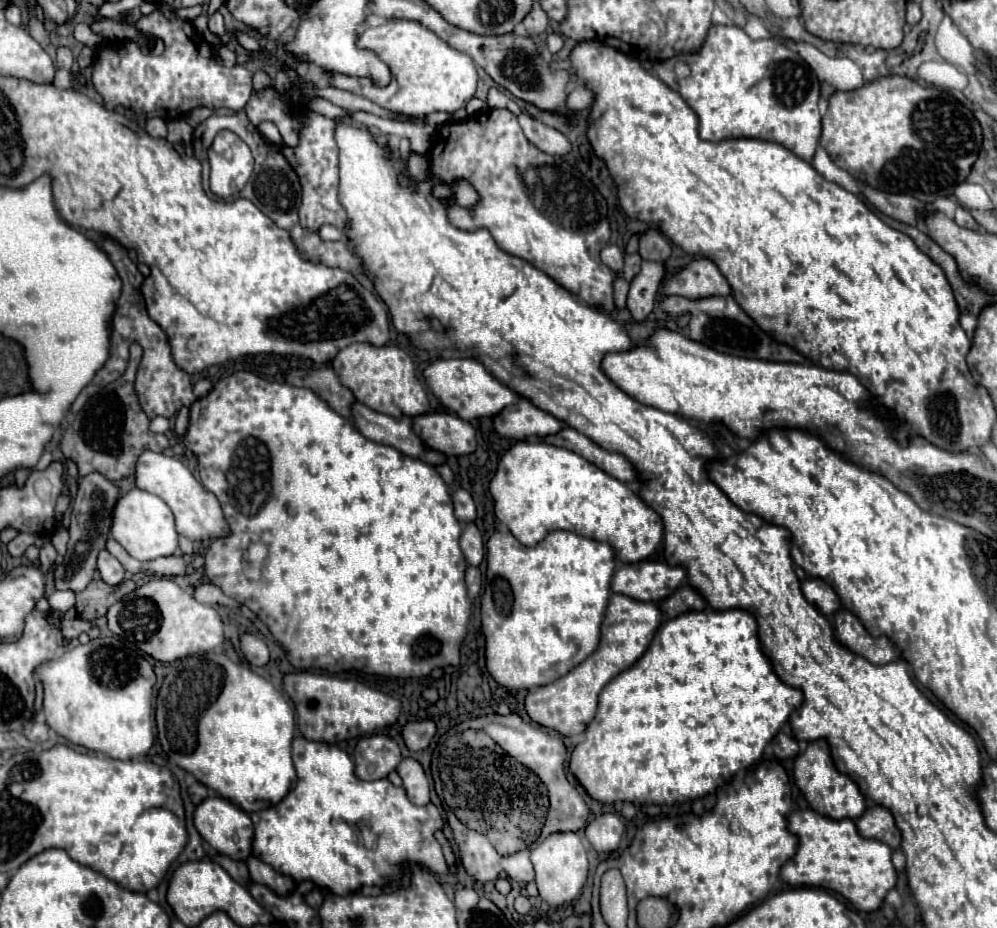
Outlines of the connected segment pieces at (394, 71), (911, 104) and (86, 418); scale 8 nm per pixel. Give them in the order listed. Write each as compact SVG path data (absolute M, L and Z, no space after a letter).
M391 19L379 27L367 27L357 39L359 49L373 51L391 69L391 83L387 87L377 87L371 79L349 77L343 73L325 73L329 83L337 89L361 95L391 113L405 115L429 115L435 111L455 113L471 97L475 97L477 71L469 55L449 47L431 29L417 21Z
M899 75L879 77L853 91L837 91L829 99L827 113L823 115L821 147L829 153L833 163L855 179L885 191L885 193L907 193L927 205L937 197L949 197L953 187L963 183L975 163L981 149L981 127L973 113L961 105L951 93L937 87L923 87L917 81Z
M133 343L131 359L125 375L113 381L111 385L107 385L95 397L91 397L89 403L75 415L75 421L71 423L71 427L65 431L65 437L61 441L61 451L67 459L75 461L79 477L99 471L105 477L119 481L123 477L135 475L135 461L143 451L151 449L151 451L163 453L169 447L169 441L165 435L153 435L149 431L149 417L139 407L137 393L133 389L139 361L141 361L141 347Z

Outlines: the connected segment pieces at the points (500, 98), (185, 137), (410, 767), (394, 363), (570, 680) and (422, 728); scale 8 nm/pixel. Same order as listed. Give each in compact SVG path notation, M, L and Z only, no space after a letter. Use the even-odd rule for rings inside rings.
M491 87L489 89L489 97L487 97L487 105L489 107L503 107L503 109L509 109L511 113L515 113L515 115L521 115L521 109L519 109L519 105L511 99L511 97L507 97L501 89L497 89L497 87Z
M179 119L179 121L169 121L167 123L167 139L171 143L183 143L183 141L189 141L191 139L191 133L193 133L193 127L185 121L185 119Z
M407 757L399 763L397 773L403 779L403 787L407 789L409 799L415 805L427 805L429 803L429 779L427 779L421 763L415 761L413 757Z
M353 343L335 355L331 365L339 381L353 391L357 401L377 413L385 413L391 417L417 417L429 411L429 397L415 375L415 365L411 357L397 345L375 347L371 343Z
M613 593L609 607L607 607L607 617L601 625L599 649L593 655L589 655L583 663L579 663L573 671L569 671L565 677L549 683L549 685L531 689L529 695L525 697L527 715L535 723L555 729L565 737L583 733L595 717L597 699L599 699L601 689L615 675L619 675L621 671L631 667L647 651L647 647L661 623L663 623L663 613L657 603L637 601L627 595Z
M417 721L417 723L407 723L403 727L403 739L405 739L405 745L411 749L411 751L421 751L421 749L427 749L433 735L437 731L437 725L433 721Z

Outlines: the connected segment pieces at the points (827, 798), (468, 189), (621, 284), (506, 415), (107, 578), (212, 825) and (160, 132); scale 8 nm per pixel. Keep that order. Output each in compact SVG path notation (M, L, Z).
M825 739L811 741L811 745L795 759L793 777L797 787L803 791L803 795L807 797L807 801L817 813L823 813L827 817L849 817L849 819L859 819L863 815L865 797L849 775L837 771Z
M459 181L459 183L453 183L453 189L455 189L455 199L453 203L457 205L463 205L463 207L471 207L479 201L479 195L475 193L475 189L467 183L467 181Z
M617 273L615 281L613 281L613 299L615 299L615 305L617 305L619 309L625 309L627 291L629 291L629 283L621 277L621 273Z
M521 399L515 405L503 409L495 419L495 431L509 439L547 437L563 429L563 421L551 413L531 405L529 399Z
M109 551L99 553L97 567L99 567L101 579L103 579L107 585L119 585L119 583L125 579L125 569L123 569L123 565L121 565Z
M207 797L195 811L195 827L201 833L201 837L221 855L227 855L231 859L245 861L251 855L251 845L253 845L253 823L249 815L239 809L237 805L221 799L221 797Z
M147 119L147 131L151 137L165 137L165 121L163 119Z

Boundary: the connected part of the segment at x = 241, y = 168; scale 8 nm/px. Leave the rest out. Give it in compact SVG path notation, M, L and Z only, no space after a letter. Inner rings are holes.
M221 131L215 137L209 151L209 187L211 193L225 199L233 193L239 193L247 179L251 177L253 169L253 155L245 141L241 141L231 131Z

